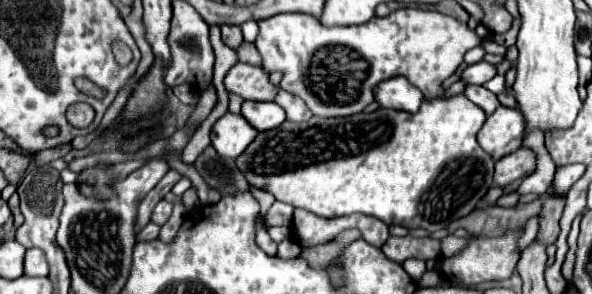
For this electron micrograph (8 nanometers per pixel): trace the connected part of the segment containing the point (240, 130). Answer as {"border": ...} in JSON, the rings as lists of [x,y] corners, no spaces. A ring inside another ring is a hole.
{"border":[[[225,113],[211,129],[211,145],[221,157],[235,159],[251,141],[257,137],[257,131],[243,119],[243,115]]]}

